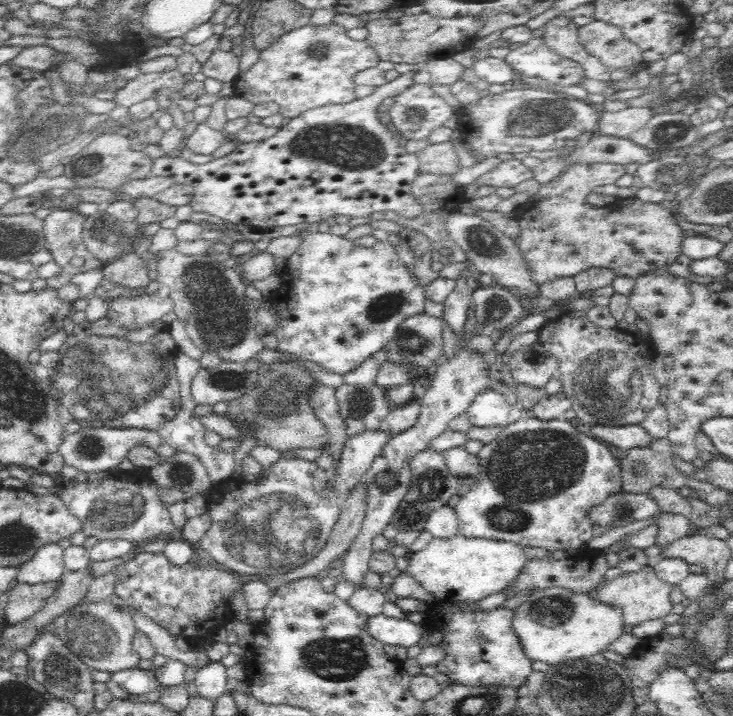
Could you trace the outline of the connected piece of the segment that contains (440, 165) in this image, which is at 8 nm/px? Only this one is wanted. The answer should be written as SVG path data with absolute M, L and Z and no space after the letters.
M450 142L432 144L418 152L419 169L422 173L455 175L461 165L456 148Z

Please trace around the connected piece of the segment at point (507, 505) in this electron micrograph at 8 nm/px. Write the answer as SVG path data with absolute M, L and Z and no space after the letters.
M524 418L516 422L507 424L505 429L492 442L485 444L477 455L480 463L480 474L477 482L469 489L467 494L460 498L455 507L456 515L458 516L459 535L470 538L480 538L489 540L502 540L510 542L520 547L536 547L543 548L546 551L554 553L566 552L570 549L581 550L586 547L586 544L593 538L591 522L591 510L599 507L611 495L619 495L623 492L622 474L619 461L610 454L610 450L606 446L602 446L598 439L594 440L592 434L586 436L582 434L582 430L578 432L570 422L565 418L558 418L554 420L540 420L538 418Z

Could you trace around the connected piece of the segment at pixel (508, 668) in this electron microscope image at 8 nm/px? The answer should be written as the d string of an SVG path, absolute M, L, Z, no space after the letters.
M433 602L428 604L425 611L428 619L428 627L432 631L442 631L443 640L439 643L444 649L444 658L437 664L437 670L444 673L452 682L463 684L469 687L486 687L486 686L510 686L510 688L518 688L525 684L526 678L533 671L532 661L524 654L519 639L512 627L512 610L504 608L496 608L495 610L472 612L470 607L476 602L451 602L456 607L463 607L465 611L456 610L456 612L447 612L438 609L438 604Z

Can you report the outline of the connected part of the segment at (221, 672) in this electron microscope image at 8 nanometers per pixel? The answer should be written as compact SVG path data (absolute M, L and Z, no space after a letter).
M220 661L212 662L198 668L195 672L194 684L197 688L197 694L208 700L220 698L224 692L227 692L227 674L226 667Z

